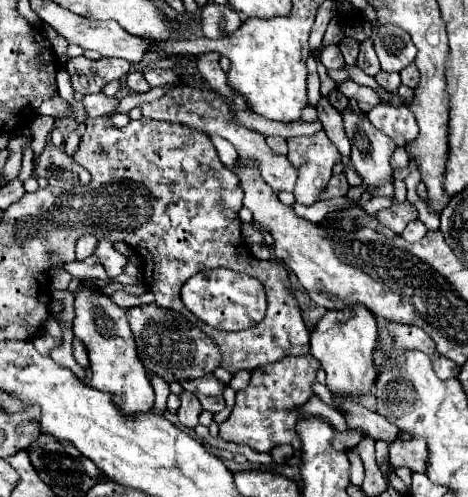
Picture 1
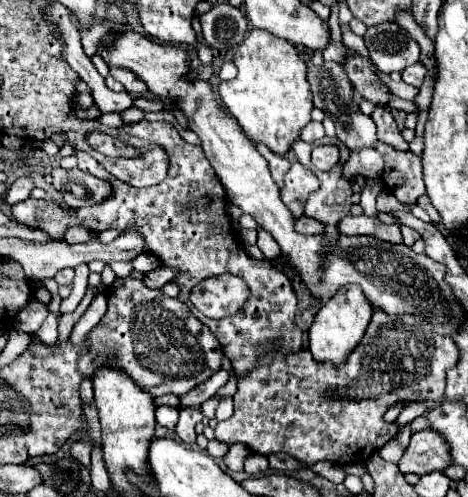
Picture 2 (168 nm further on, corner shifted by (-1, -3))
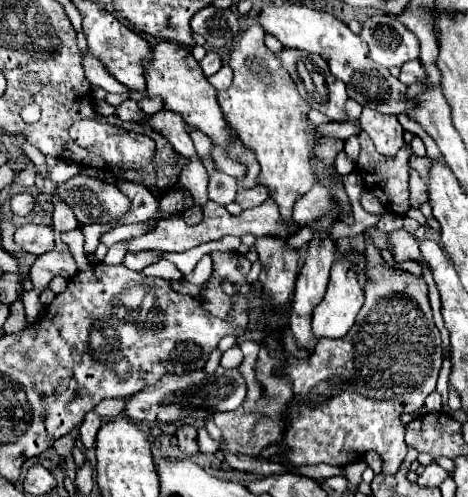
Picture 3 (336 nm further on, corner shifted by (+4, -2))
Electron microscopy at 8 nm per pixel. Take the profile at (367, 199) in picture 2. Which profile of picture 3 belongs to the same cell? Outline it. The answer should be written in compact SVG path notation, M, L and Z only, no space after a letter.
M366 242L366 258L370 258L370 274L364 286L366 302L346 338L326 338L326 342L318 342L308 358L288 354L282 340L274 334L262 340L242 340L242 344L238 344L244 354L238 372L242 372L248 388L242 404L246 412L254 412L258 400L264 398L254 368L262 344L266 344L272 358L282 362L282 376L292 382L294 390L304 390L304 400L294 394L288 404L288 424L278 442L286 448L280 456L294 466L320 462L344 466L360 460L368 450L374 450L384 460L382 474L394 474L408 452L400 414L420 410L426 396L436 390L438 372L442 368L442 348L440 332L432 320L426 282L414 274L390 270L370 242Z

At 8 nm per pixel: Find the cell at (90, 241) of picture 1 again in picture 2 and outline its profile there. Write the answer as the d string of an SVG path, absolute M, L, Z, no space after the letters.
M67 227L65 241L71 245L73 243L85 243L85 241L89 241L89 231L85 227Z

